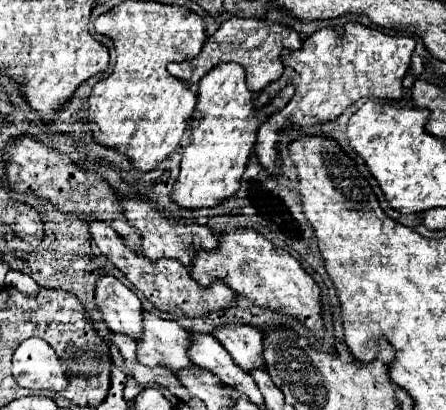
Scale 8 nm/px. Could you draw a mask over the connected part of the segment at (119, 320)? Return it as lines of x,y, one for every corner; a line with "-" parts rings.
97,276
95,308
97,316
107,324
109,330
127,334
135,340
141,336
141,302
115,276

